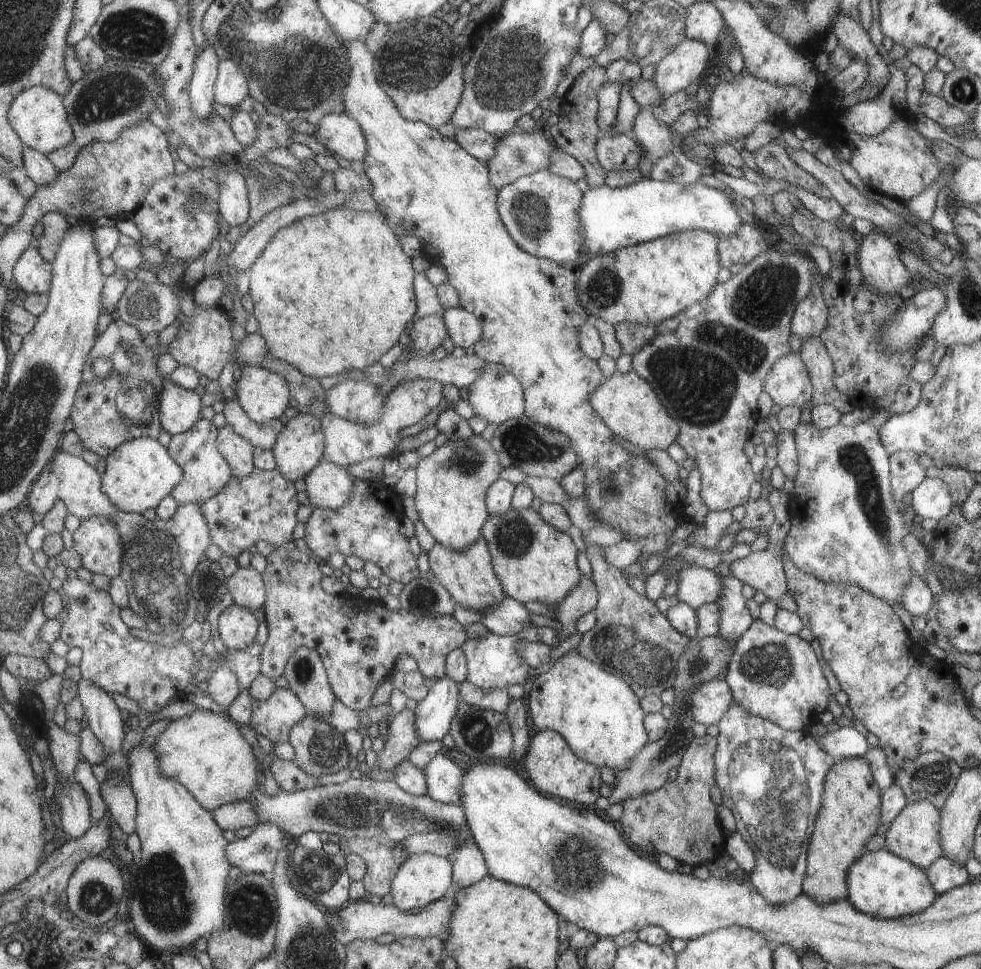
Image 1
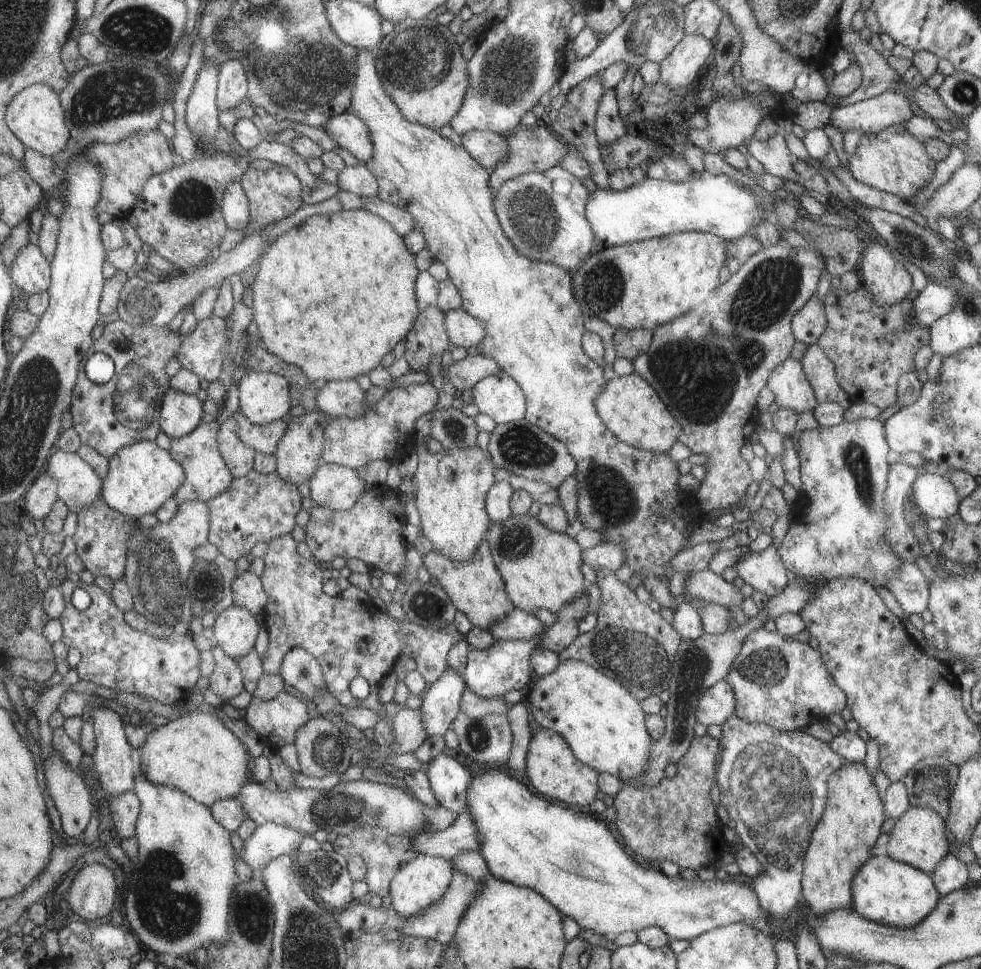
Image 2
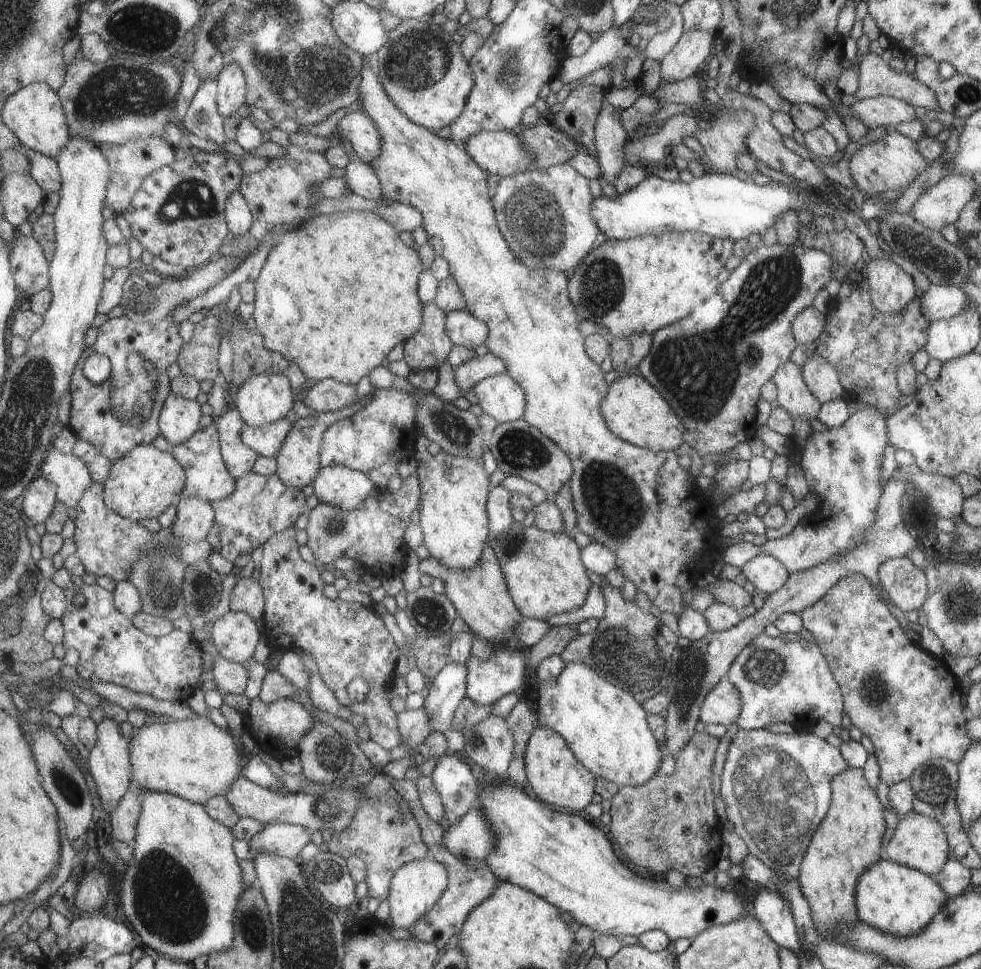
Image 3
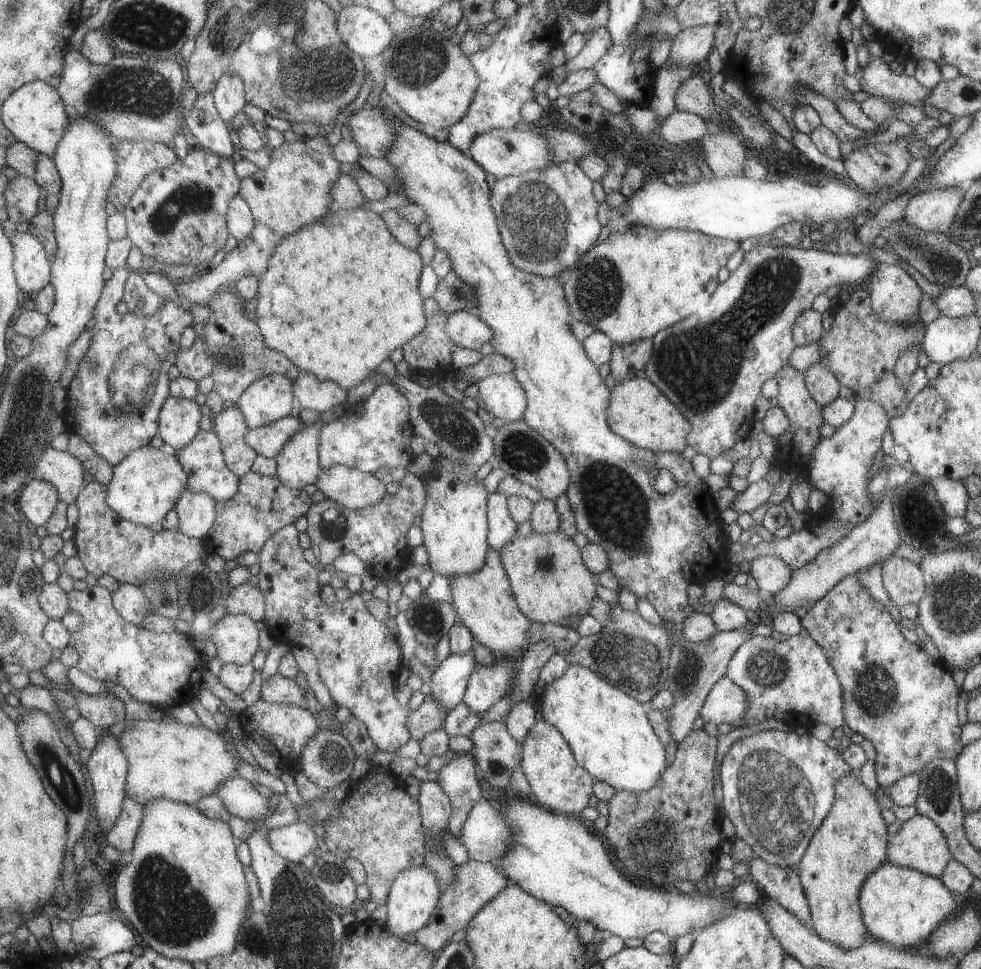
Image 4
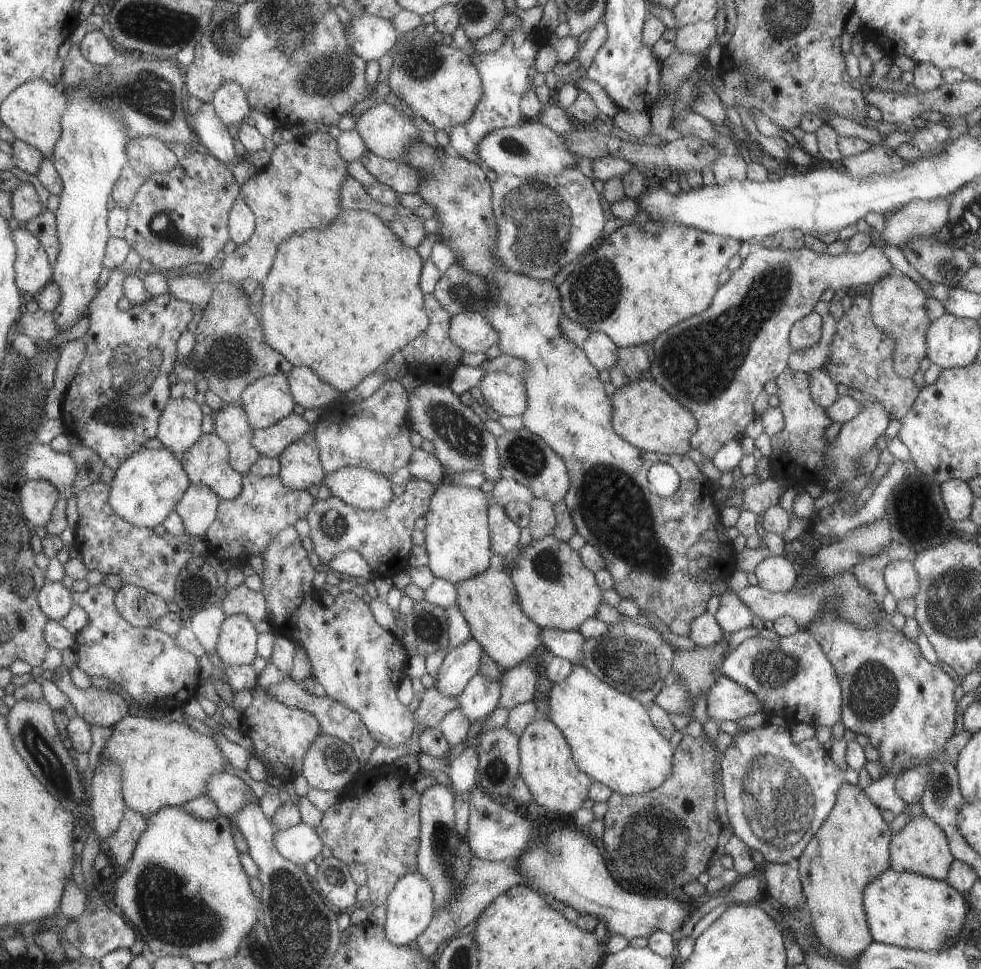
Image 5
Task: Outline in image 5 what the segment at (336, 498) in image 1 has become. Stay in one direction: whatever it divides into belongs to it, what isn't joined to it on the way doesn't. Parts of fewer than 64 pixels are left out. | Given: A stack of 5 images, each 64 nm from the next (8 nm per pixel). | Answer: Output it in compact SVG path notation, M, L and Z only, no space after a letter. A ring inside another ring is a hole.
M345 466L325 473L319 486L325 486L331 496L336 496L353 508L381 510L393 499L393 485L383 473Z

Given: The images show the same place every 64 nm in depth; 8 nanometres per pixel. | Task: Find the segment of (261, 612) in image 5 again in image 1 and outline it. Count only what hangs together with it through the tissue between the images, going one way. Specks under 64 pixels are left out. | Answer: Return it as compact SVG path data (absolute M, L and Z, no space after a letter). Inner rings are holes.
M252 566L239 567L226 578L226 588L232 596L232 602L251 609L264 604L264 578Z

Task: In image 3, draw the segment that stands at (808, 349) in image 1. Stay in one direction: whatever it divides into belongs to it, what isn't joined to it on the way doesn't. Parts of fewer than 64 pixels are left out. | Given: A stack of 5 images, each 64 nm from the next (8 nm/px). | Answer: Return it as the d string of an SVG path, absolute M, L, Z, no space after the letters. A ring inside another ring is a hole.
M813 352L801 368L805 384L818 401L824 403L831 399L847 399L835 368L825 358Z

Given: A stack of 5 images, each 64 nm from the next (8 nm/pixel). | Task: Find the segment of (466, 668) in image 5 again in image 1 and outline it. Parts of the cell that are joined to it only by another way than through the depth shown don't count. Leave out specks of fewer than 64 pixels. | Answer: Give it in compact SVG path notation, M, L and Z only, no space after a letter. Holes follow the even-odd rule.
M443 675L428 684L428 693L412 710L415 714L415 734L419 742L441 740L447 734L455 708L459 686Z

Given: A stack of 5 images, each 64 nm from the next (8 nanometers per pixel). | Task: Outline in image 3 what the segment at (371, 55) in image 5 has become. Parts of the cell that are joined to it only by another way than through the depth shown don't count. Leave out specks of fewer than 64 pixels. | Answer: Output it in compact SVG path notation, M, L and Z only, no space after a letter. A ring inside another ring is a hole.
M337 2L332 10L332 27L342 41L362 57L381 48L388 32L383 28L383 13L363 2Z

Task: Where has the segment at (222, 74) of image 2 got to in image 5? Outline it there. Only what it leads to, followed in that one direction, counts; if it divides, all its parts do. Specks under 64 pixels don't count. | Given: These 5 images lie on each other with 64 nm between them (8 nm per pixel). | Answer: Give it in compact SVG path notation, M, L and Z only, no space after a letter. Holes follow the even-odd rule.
M225 82L221 87L213 92L211 98L215 114L225 124L238 125L240 122L247 121L249 114L249 105L241 86L237 82Z

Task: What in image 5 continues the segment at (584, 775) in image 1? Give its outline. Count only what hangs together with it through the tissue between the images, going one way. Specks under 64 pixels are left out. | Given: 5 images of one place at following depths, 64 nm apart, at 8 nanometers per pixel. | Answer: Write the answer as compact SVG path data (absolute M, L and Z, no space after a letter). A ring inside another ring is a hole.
M533 719L519 736L519 774L532 796L533 808L545 814L571 814L579 810L585 792L591 784L589 776L581 772L572 759L572 751L563 733L552 720Z

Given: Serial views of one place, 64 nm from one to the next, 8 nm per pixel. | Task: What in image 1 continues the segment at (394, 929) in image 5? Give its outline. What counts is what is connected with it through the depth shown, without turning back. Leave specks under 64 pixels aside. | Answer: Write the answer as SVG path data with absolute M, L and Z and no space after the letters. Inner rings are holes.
M429 853L414 854L408 856L392 878L390 891L392 905L405 912L416 910L443 898L452 886L452 863L450 861L445 857Z

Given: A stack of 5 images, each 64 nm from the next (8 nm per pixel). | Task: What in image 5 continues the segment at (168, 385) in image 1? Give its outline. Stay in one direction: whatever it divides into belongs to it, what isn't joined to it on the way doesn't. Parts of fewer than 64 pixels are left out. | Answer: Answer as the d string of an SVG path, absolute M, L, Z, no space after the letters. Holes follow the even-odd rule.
M193 399L168 400L161 412L156 438L162 446L181 455L201 436L201 410Z

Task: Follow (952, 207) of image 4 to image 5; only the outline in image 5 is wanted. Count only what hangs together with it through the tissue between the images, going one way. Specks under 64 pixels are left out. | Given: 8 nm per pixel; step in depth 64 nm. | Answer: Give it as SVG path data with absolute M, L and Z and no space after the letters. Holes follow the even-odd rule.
M952 194L935 200L909 200L900 210L884 218L881 245L901 250L911 238L929 237L939 232L948 219Z

